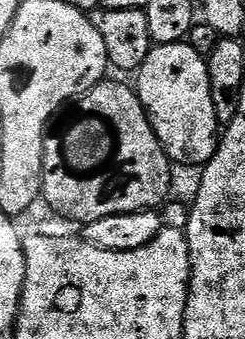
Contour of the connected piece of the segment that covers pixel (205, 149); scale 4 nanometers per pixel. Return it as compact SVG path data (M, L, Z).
M185 41L154 45L135 74L135 88L170 162L202 167L208 165L219 144L219 122L215 115L215 99L211 99L211 79L206 54L195 51L195 47Z

